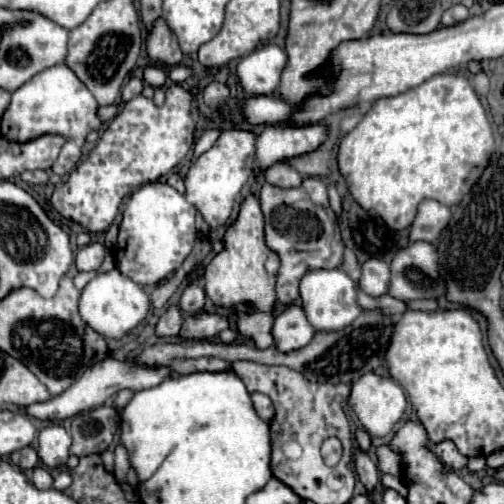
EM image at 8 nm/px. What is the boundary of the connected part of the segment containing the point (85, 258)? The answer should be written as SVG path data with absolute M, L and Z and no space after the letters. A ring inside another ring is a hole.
M92 242L84 248L78 250L76 254L76 268L80 272L92 272L92 270L98 270L104 262L104 256L106 256L108 248L104 244L98 244L98 242Z

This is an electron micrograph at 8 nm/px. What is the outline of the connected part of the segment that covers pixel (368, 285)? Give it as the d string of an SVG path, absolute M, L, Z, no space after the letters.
M370 258L362 264L362 276L360 276L360 288L370 296L382 296L388 290L390 282L390 268L386 262L378 258Z

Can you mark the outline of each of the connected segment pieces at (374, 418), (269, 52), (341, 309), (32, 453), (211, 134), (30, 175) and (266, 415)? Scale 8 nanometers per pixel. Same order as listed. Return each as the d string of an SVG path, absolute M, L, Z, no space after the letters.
M370 372L352 384L348 404L352 406L354 414L358 416L362 426L368 430L368 434L372 438L382 438L402 418L402 414L406 410L406 394L404 394L404 388L396 380L392 380L390 376L380 376L380 374Z
M264 44L246 54L238 66L238 84L248 94L272 94L280 86L280 72L286 66L286 52L276 44Z
M342 268L306 272L300 280L300 298L302 298L302 308L306 312L308 322L312 324L314 330L322 330L322 332L342 330L350 322L354 322L354 318L362 312L356 302L354 282Z
M26 446L22 450L12 452L10 458L12 458L12 464L20 466L22 470L28 470L28 468L36 468L38 466L38 454L36 454L36 450L32 446Z
M208 130L208 132L204 132L204 136L196 142L196 148L194 148L194 158L198 158L198 154L206 152L206 150L208 150L208 148L216 142L218 134L220 134L220 130Z
M26 170L26 172L20 174L20 178L28 184L46 184L48 182L48 176L46 176L44 170L32 170L32 172Z
M254 392L252 394L252 402L254 402L254 408L258 412L258 416L264 420L264 422L270 422L274 418L274 406L270 402L270 398L266 394L260 394L260 392Z

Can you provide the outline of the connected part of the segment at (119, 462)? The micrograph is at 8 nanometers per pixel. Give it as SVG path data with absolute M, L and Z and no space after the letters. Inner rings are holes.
M116 446L116 462L114 462L114 476L118 478L120 484L126 482L126 474L130 470L130 462L128 462L128 454L124 446Z

